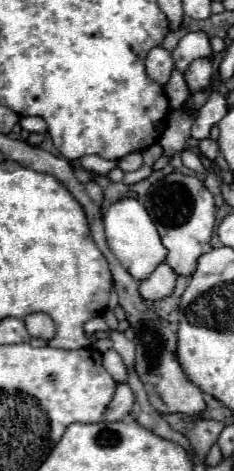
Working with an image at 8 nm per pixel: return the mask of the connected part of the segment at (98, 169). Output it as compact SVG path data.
M82 156L82 158L80 158L80 164L82 164L84 170L96 172L96 174L102 174L102 176L108 174L112 168L118 166L116 160L104 160L104 158L100 158L100 156Z

